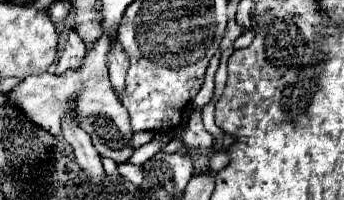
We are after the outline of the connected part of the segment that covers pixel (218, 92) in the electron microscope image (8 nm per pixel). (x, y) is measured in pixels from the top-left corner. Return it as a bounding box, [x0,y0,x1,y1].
[212,47,234,103]

